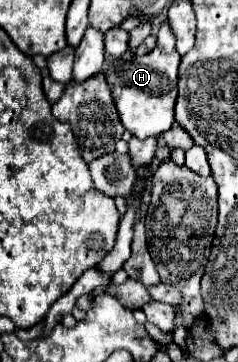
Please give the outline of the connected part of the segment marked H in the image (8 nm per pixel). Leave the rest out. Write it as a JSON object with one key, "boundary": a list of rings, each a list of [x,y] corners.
{"boundary":[[[162,23],[158,29],[158,45],[152,53],[144,57],[122,57],[114,59],[112,65],[104,71],[110,91],[114,95],[116,111],[120,111],[120,121],[126,131],[138,139],[158,137],[166,133],[174,123],[174,105],[176,105],[176,81],[180,55],[174,47],[174,33],[168,23]]]}

